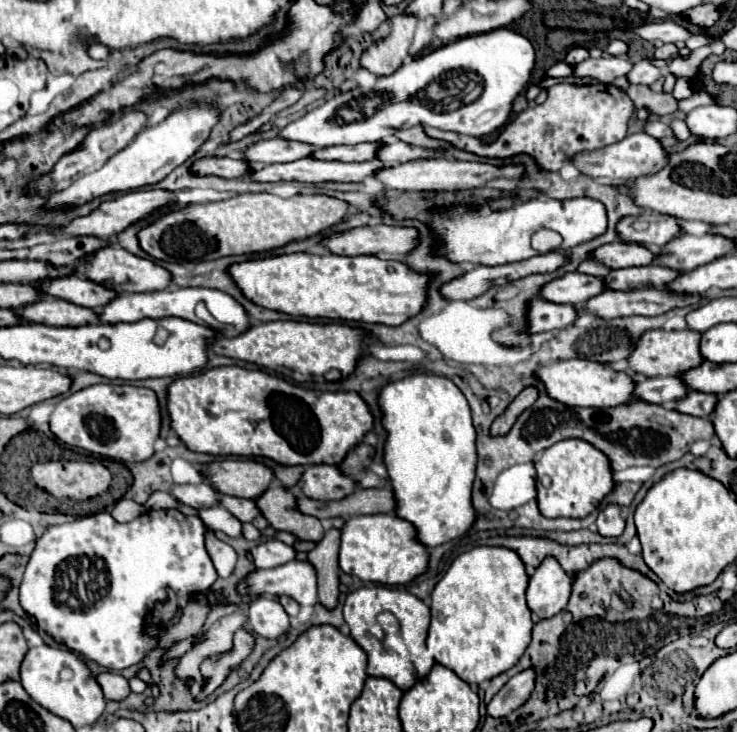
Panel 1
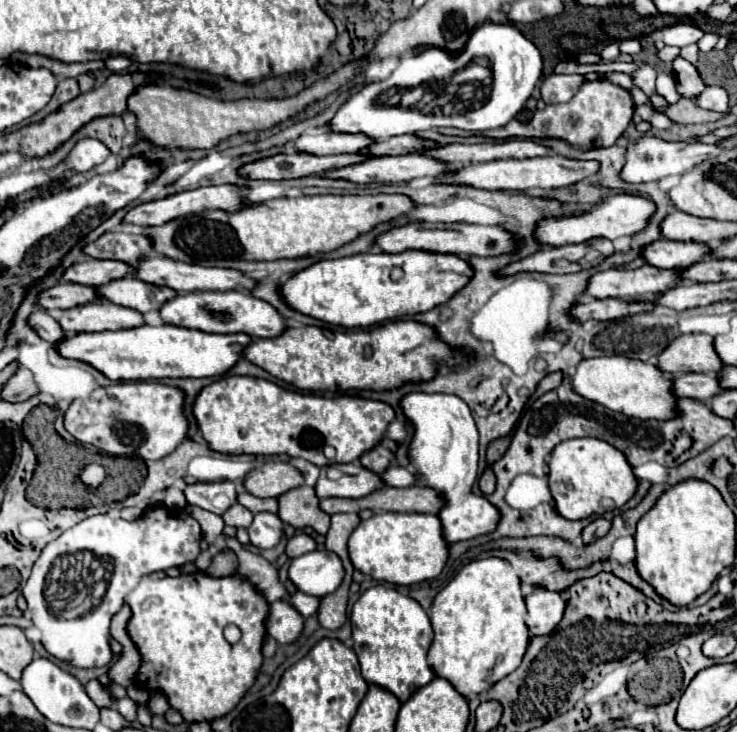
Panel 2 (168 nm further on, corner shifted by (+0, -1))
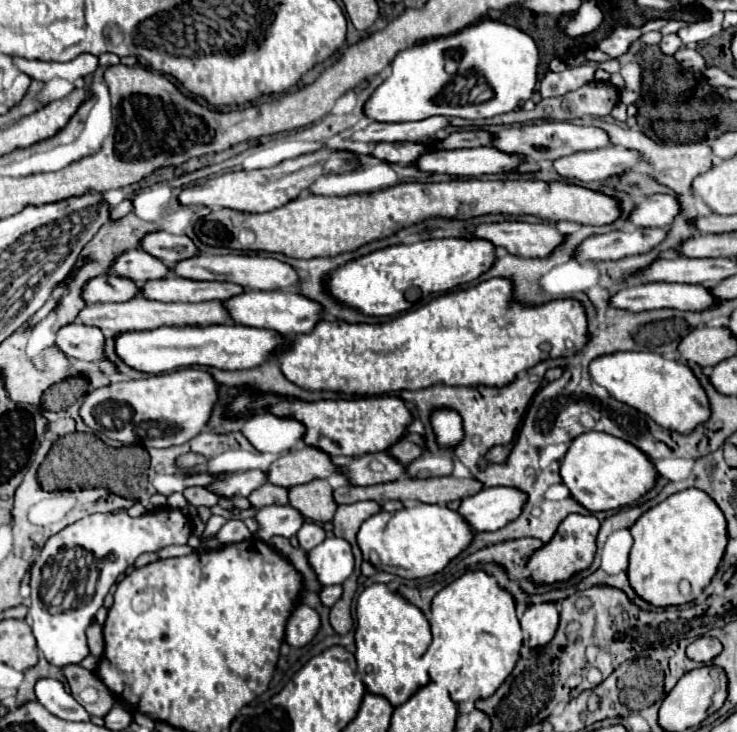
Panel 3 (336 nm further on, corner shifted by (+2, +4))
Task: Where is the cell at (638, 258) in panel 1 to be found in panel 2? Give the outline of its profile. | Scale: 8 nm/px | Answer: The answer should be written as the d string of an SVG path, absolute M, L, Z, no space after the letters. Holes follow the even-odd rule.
M657 240L641 250L641 258L657 268L675 270L687 268L709 254L709 248L695 242L671 242L671 240Z

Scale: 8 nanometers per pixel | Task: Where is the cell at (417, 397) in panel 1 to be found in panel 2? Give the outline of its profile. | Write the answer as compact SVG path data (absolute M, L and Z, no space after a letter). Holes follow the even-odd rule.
M409 392L401 398L399 406L413 426L413 438L407 450L409 462L421 482L433 488L443 500L443 506L437 512L443 538L451 544L493 532L499 522L497 508L489 504L487 498L471 492L479 468L479 434L469 406L459 396L441 392Z

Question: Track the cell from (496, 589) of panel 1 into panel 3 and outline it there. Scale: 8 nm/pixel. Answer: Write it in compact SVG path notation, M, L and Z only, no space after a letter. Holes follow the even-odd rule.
M467 571L441 589L431 605L433 641L423 655L433 683L443 685L455 703L491 697L513 671L523 645L515 601L487 573Z

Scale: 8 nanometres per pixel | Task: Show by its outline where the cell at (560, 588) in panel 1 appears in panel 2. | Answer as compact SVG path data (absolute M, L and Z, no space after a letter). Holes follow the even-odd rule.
M535 586L527 596L527 626L533 636L549 634L563 618L565 600L559 592Z

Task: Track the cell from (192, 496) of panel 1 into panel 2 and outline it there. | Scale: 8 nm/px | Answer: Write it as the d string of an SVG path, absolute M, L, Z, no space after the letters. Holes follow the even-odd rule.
M209 482L209 484L189 484L183 490L189 504L203 510L225 514L225 510L235 502L235 484L233 482Z

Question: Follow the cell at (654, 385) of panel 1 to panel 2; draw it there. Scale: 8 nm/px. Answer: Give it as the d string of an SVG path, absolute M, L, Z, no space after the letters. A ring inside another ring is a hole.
M683 374L671 378L671 392L675 398L695 398L697 402L709 402L721 392L717 376L713 374Z

